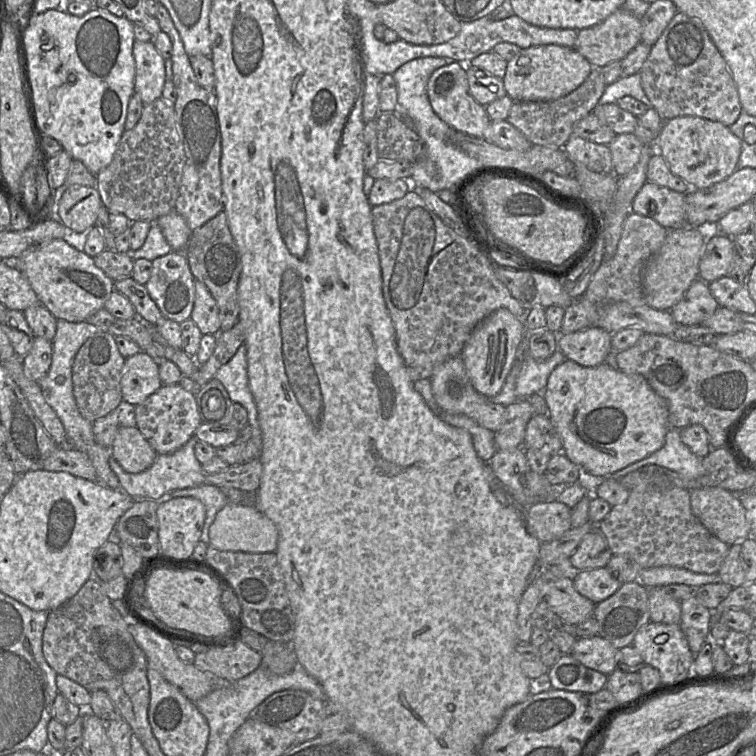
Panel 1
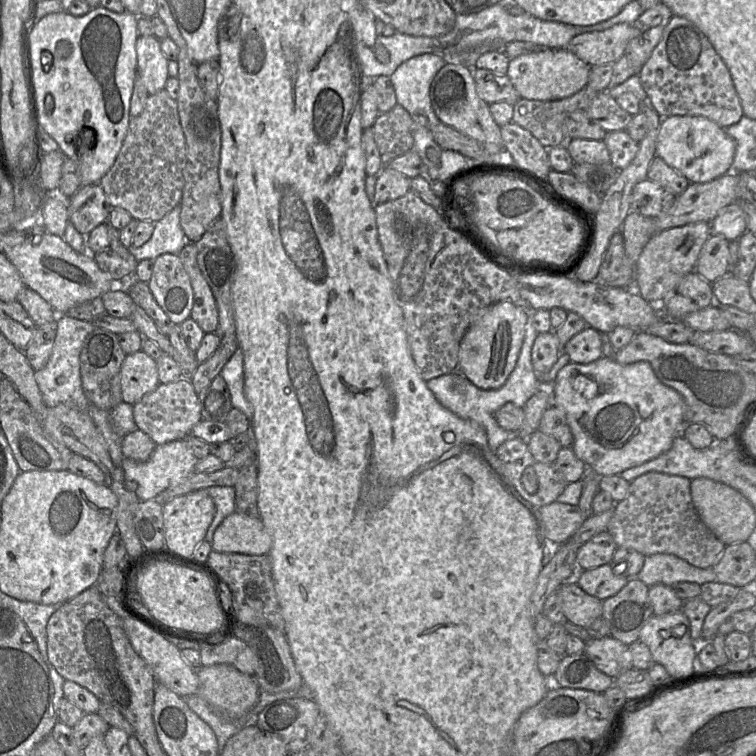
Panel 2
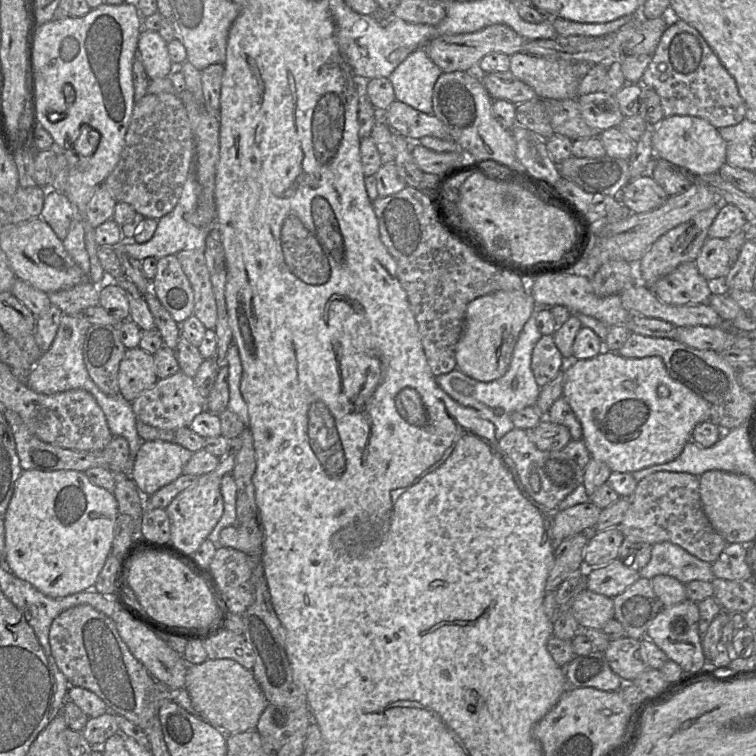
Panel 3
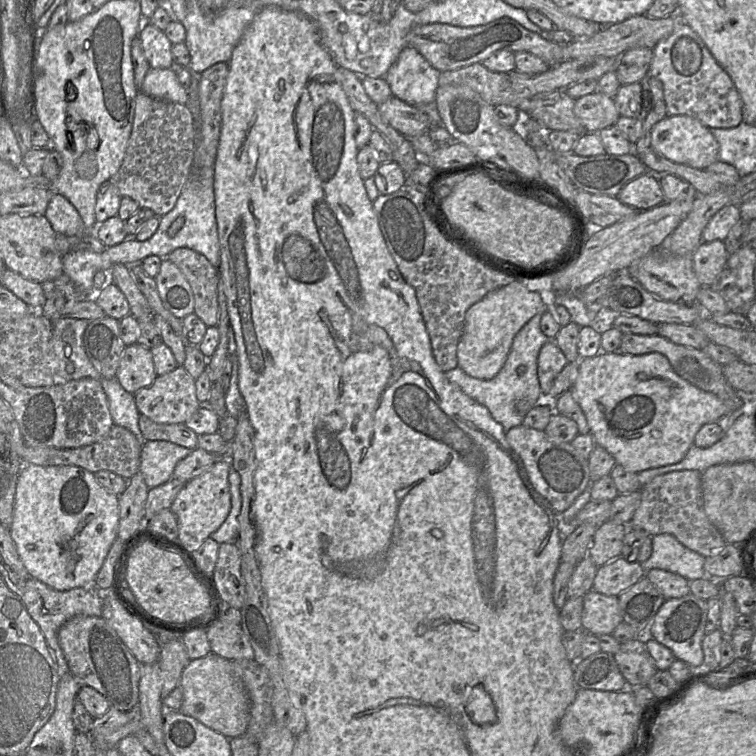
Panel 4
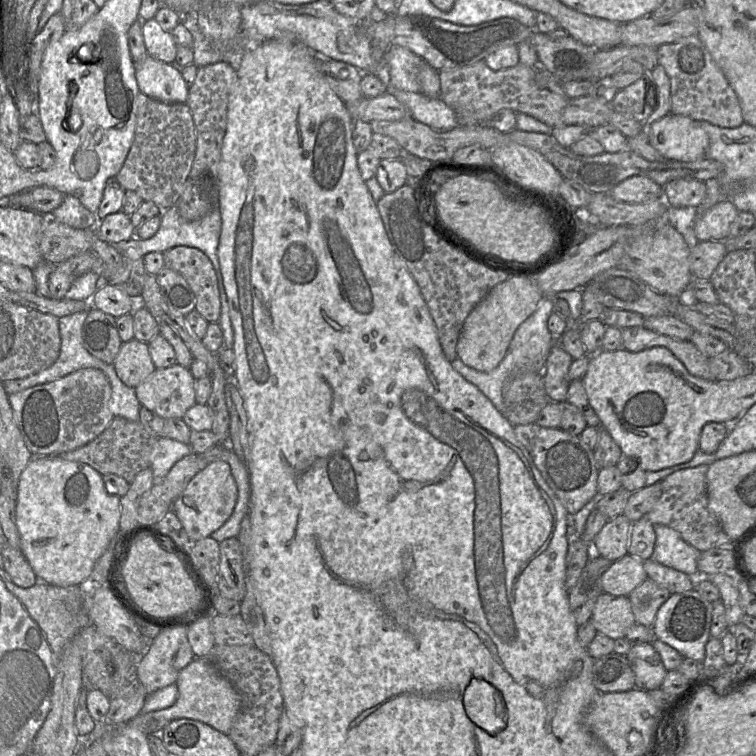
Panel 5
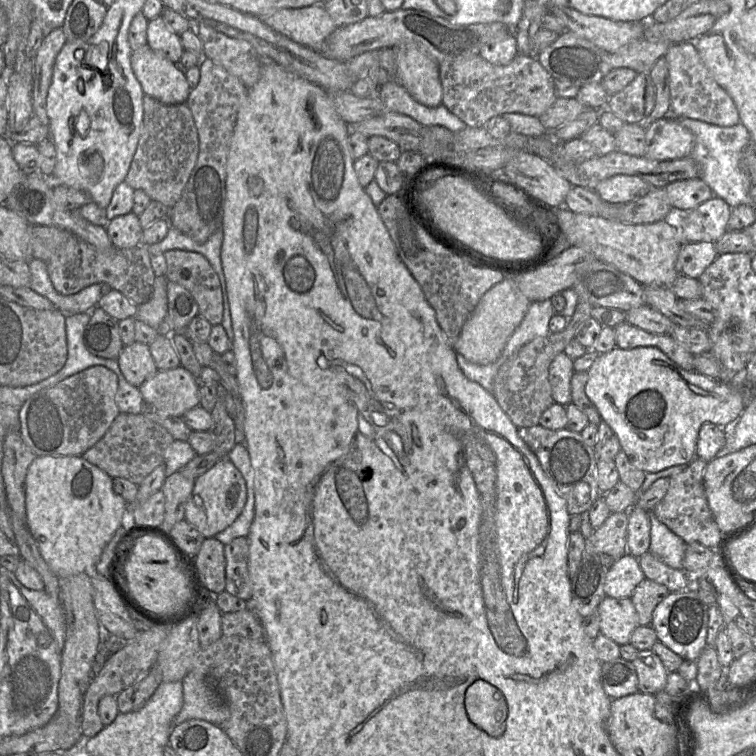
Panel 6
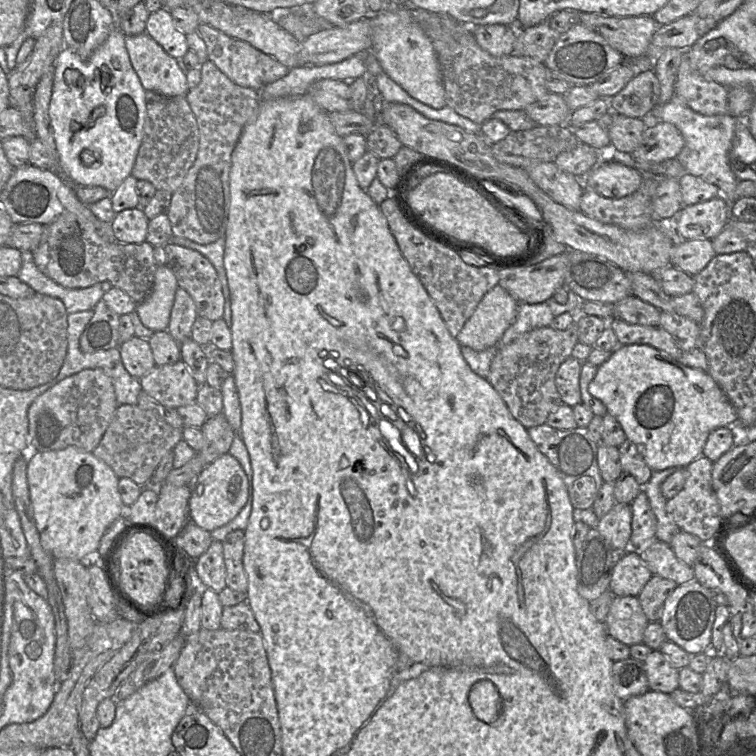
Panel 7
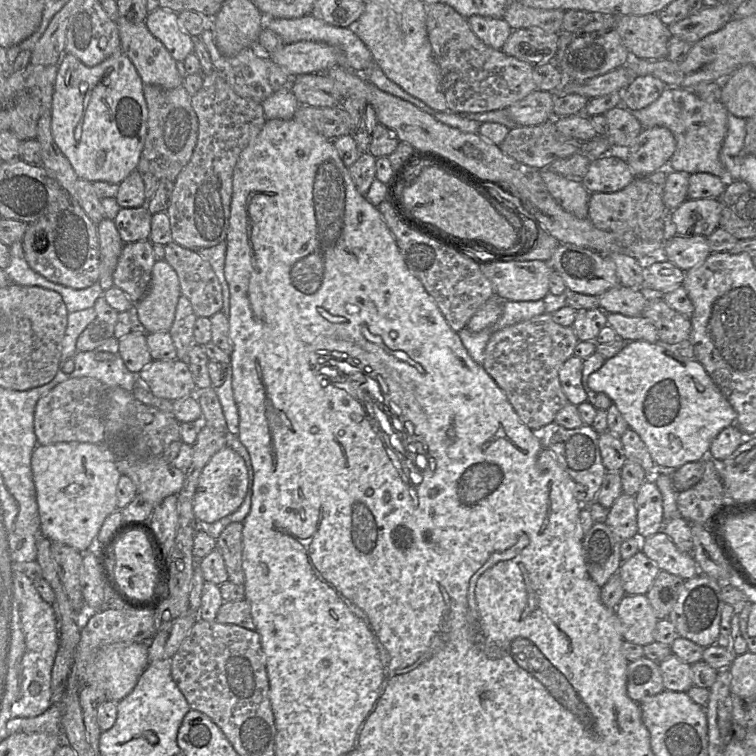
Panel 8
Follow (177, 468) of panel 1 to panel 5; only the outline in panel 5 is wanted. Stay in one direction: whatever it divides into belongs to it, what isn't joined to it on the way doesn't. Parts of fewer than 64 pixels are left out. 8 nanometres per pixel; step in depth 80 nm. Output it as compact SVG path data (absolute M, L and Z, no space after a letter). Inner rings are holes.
M158 438L150 455L150 468L156 481L162 481L174 464L193 452L190 445L170 438Z

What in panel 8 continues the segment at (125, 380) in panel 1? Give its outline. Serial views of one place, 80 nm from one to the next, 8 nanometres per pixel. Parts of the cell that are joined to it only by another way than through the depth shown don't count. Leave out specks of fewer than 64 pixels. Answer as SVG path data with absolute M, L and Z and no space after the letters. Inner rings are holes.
M131 331L118 339L119 353L129 371L139 374L152 362L146 335Z

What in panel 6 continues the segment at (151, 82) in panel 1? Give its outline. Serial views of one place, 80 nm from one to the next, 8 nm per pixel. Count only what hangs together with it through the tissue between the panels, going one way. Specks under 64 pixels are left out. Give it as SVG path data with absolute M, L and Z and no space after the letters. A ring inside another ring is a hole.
M161 15L148 21L147 45L173 63L180 60L184 51L180 36L166 26Z

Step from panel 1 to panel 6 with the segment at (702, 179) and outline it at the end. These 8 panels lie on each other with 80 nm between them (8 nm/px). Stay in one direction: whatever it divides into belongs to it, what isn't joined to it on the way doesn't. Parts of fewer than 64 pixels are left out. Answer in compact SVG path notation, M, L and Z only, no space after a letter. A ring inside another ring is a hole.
M675 116L655 120L647 125L645 132L646 158L663 161L690 156L694 146L694 136Z

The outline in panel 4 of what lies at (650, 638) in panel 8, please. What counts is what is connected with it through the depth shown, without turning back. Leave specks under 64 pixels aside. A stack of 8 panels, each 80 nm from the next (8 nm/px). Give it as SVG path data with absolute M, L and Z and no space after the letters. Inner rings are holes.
M593 590L583 596L582 630L593 635L612 634L622 622L616 596Z

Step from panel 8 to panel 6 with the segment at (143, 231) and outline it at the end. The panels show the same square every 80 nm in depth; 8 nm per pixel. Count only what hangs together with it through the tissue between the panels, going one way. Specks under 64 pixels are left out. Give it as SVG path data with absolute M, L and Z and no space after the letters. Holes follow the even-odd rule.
M132 211L109 220L106 231L115 247L128 248L142 245L143 228L139 216Z

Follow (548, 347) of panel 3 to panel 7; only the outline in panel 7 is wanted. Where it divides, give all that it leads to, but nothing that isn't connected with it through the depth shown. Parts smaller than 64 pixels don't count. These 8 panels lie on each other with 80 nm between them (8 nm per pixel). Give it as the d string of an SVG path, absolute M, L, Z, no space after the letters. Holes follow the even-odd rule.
M568 357L560 365L555 376L555 384L562 402L571 407L581 403L579 380L582 362L575 357Z

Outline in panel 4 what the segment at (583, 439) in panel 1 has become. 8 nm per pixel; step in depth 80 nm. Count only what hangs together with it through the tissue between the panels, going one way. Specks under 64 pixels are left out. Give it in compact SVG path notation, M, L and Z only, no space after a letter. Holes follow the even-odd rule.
M617 350L614 352L600 352L596 356L581 359L579 361L578 376L570 390L573 398L580 405L586 416L590 430L589 433L593 436L595 445L599 445L606 449L614 457L616 465L621 465L626 470L635 473L680 462L686 456L690 447L694 444L695 436L700 428L707 423L717 422L728 414L728 407L726 407L724 401L718 398L715 394L703 391L681 378L674 371L667 357L657 352L643 355L631 355L621 353Z

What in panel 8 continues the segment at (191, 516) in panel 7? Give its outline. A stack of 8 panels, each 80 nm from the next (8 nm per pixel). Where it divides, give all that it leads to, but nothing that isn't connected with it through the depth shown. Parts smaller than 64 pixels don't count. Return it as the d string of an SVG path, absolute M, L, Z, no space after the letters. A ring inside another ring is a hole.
M228 446L214 454L203 468L193 499L194 516L200 524L209 524L235 512L243 503L248 487L248 472L243 458Z

